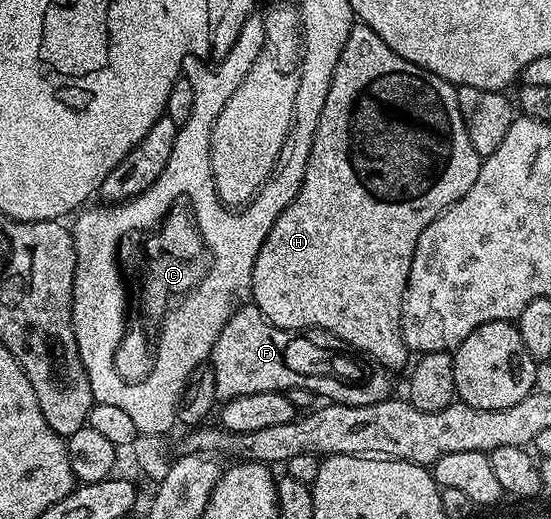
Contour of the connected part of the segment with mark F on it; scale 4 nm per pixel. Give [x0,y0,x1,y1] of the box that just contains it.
[208,307,395,407]

